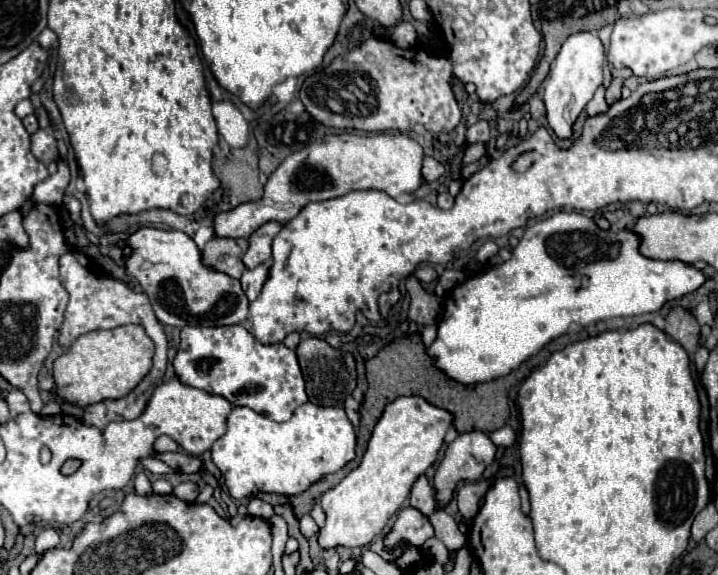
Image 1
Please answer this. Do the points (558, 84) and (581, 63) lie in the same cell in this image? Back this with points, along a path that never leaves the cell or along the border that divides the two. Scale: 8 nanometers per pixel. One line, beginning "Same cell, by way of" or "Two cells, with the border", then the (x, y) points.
Same cell, by way of (571, 76)

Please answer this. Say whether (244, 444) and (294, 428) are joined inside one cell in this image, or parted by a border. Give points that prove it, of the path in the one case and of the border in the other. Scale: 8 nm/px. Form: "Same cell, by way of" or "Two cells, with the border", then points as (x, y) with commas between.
Same cell, by way of (268, 436)

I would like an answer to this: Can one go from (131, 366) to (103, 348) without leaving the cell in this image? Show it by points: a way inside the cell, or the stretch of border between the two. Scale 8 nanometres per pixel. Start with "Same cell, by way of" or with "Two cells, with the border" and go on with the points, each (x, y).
Same cell, by way of (122, 349)

